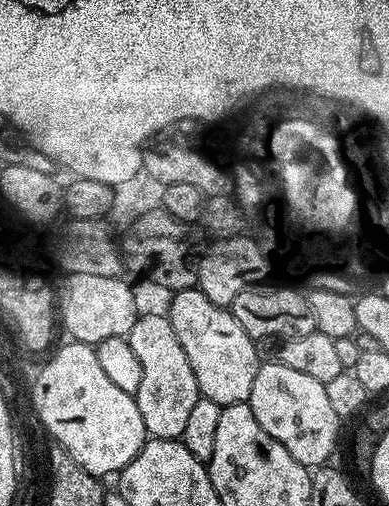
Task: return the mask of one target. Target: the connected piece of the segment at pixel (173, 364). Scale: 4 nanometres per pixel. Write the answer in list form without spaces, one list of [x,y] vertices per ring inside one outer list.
[[[139,316],[133,322],[133,330],[129,330],[125,344],[139,359],[139,389],[134,389],[133,395],[148,437],[179,440],[200,395],[197,378],[193,378],[193,366],[189,366],[189,358],[185,358],[185,350],[181,350],[181,342],[177,342],[173,326],[166,317]]]

